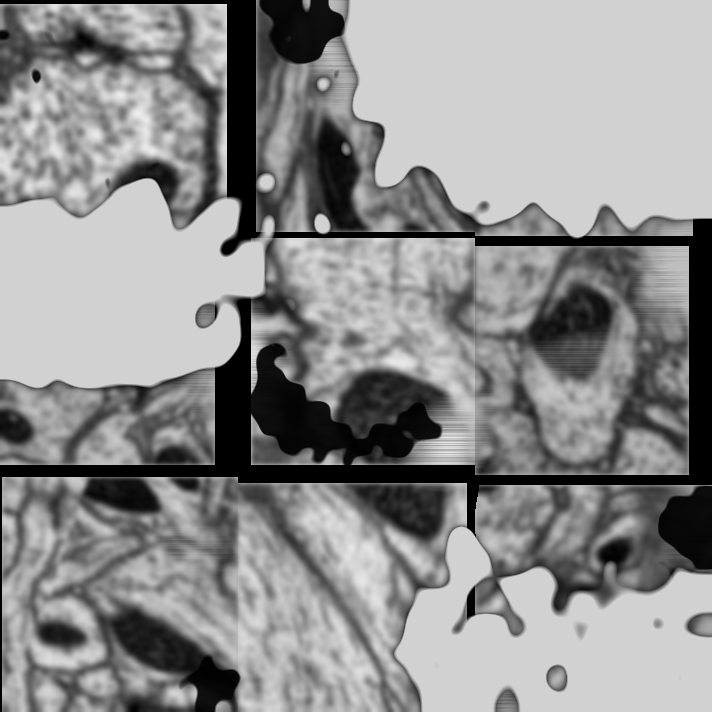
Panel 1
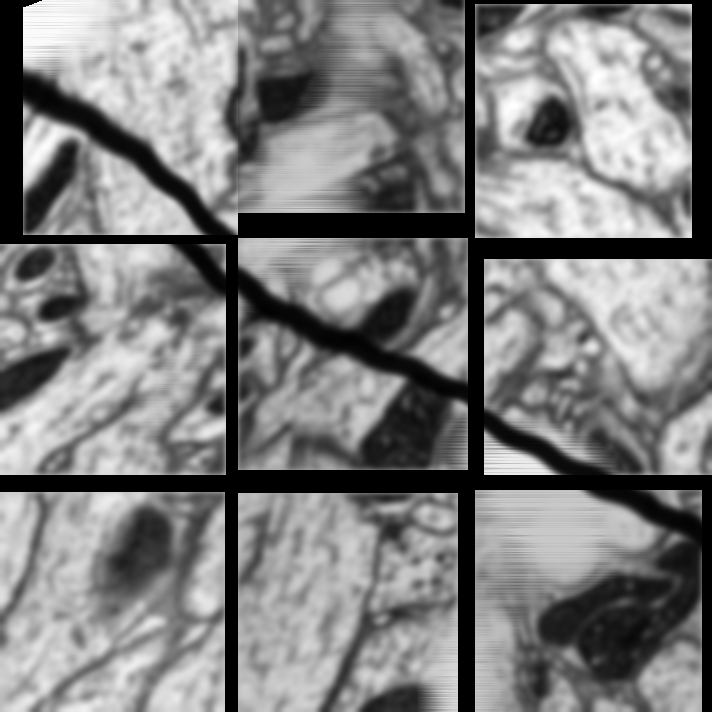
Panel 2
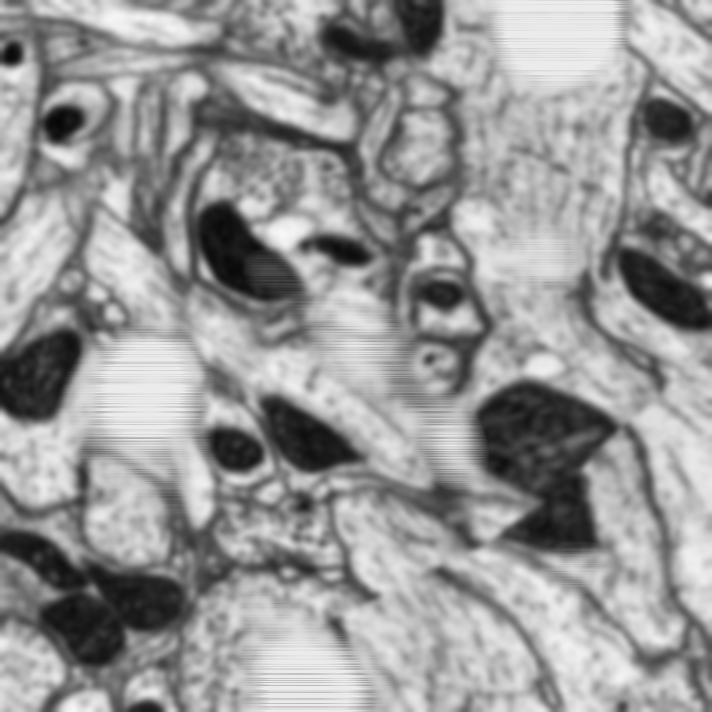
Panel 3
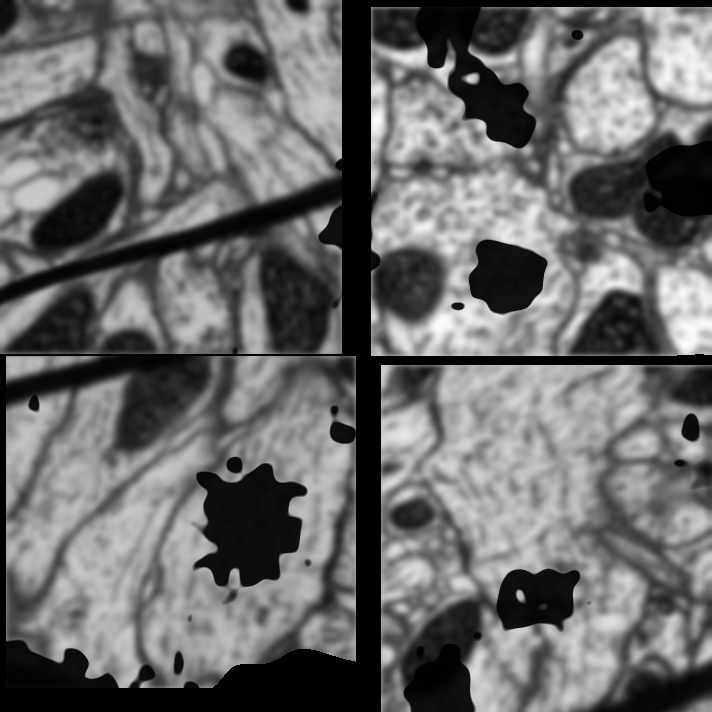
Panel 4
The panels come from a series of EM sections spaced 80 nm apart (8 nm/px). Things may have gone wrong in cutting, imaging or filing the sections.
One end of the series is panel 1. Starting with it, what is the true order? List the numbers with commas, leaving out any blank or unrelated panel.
1, 3, 4, 2

